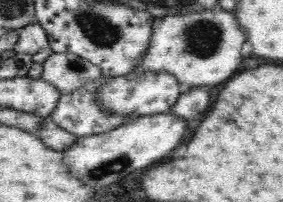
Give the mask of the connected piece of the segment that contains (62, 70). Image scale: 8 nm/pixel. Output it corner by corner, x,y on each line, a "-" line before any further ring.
53,52
42,64
42,78
55,85
63,94
79,89
87,81
97,79
102,74
99,67
73,53

